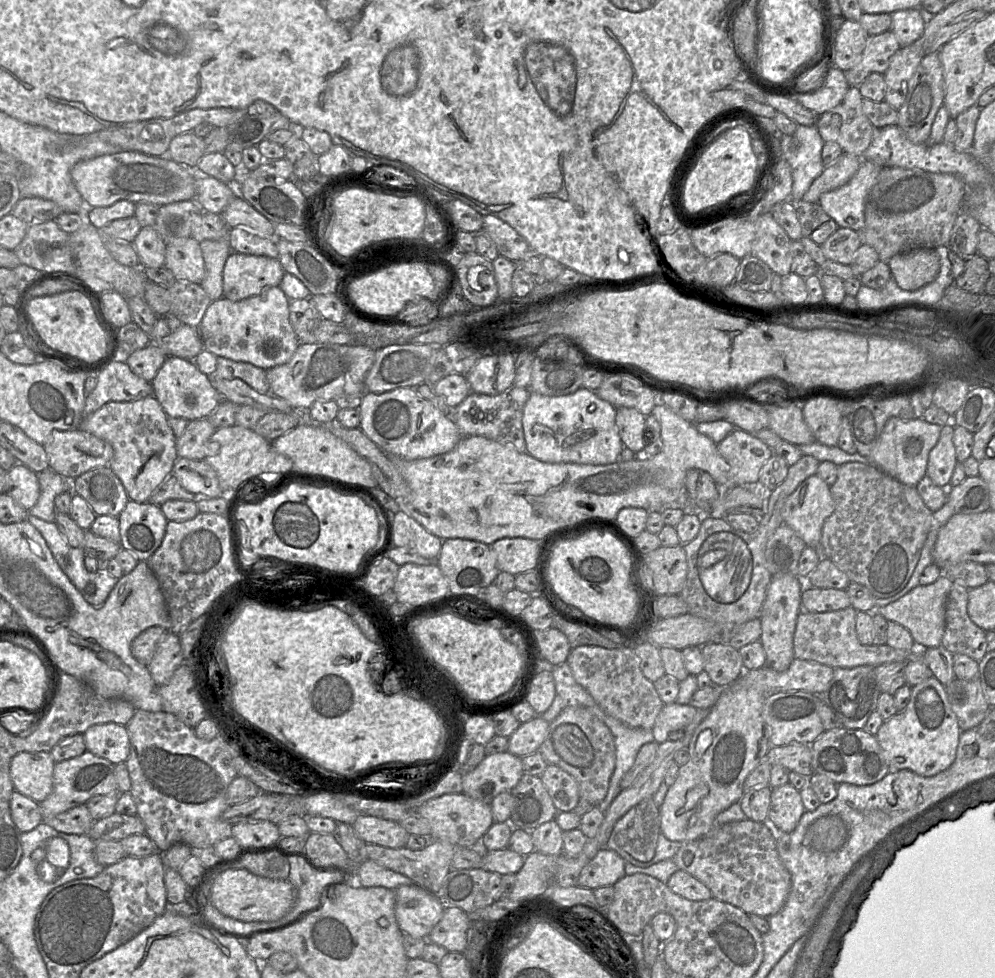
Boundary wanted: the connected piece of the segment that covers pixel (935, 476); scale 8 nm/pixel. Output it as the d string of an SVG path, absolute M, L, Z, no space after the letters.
M954 418L942 427L940 437L928 457L926 475L938 486L948 489L954 468L958 463L953 444Z

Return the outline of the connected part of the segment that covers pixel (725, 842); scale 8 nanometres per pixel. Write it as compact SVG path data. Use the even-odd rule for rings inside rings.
M744 819L712 828L704 837L682 842L681 847L671 859L678 870L683 870L702 882L712 893L712 898L730 903L748 915L769 917L777 913L788 897L791 879L783 865L776 847L777 833L766 822Z

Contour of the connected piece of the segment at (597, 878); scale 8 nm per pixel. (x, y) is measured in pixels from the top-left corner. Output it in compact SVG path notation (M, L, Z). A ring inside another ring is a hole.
M606 846L601 848L582 869L578 877L578 886L596 889L614 885L626 875L625 862L614 850Z

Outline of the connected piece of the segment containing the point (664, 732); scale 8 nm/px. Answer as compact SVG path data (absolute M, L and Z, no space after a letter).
M665 704L659 712L652 733L654 741L659 745L669 740L672 732L685 730L696 715L697 709L689 704Z

